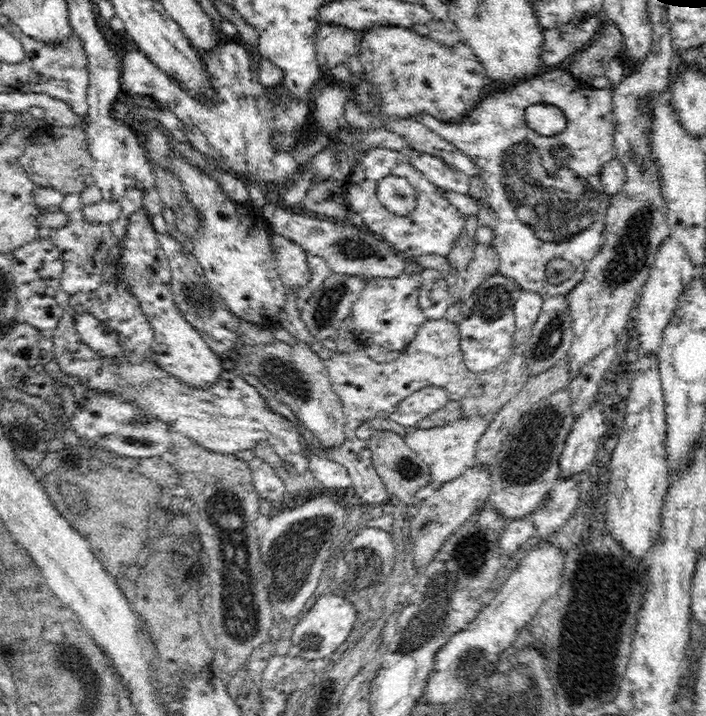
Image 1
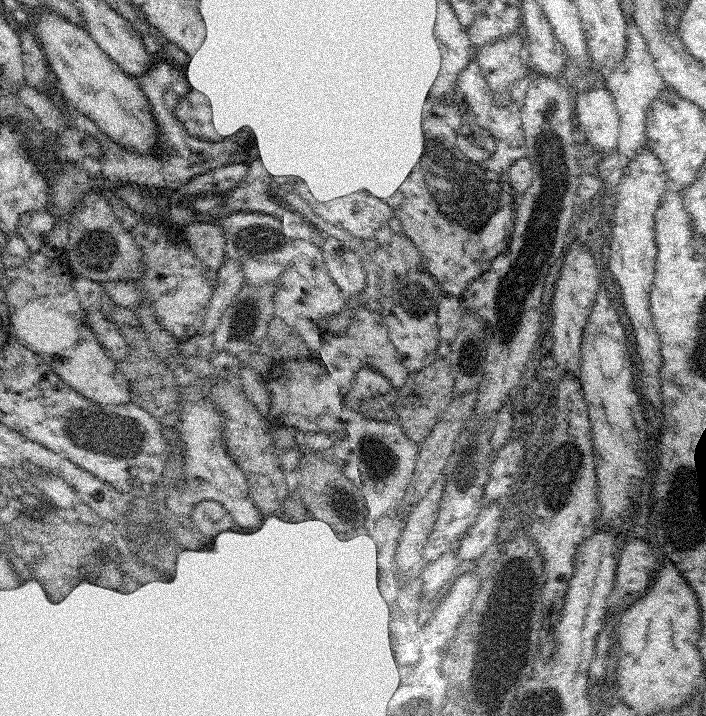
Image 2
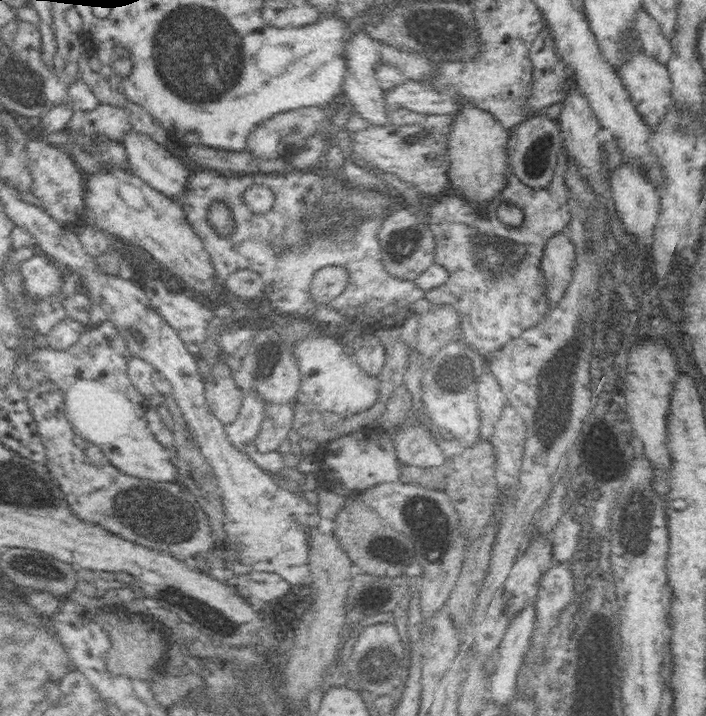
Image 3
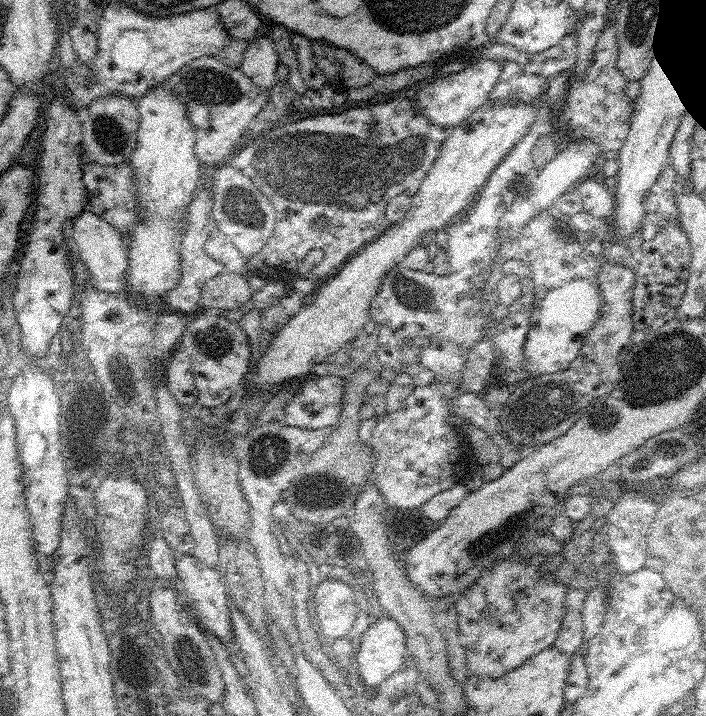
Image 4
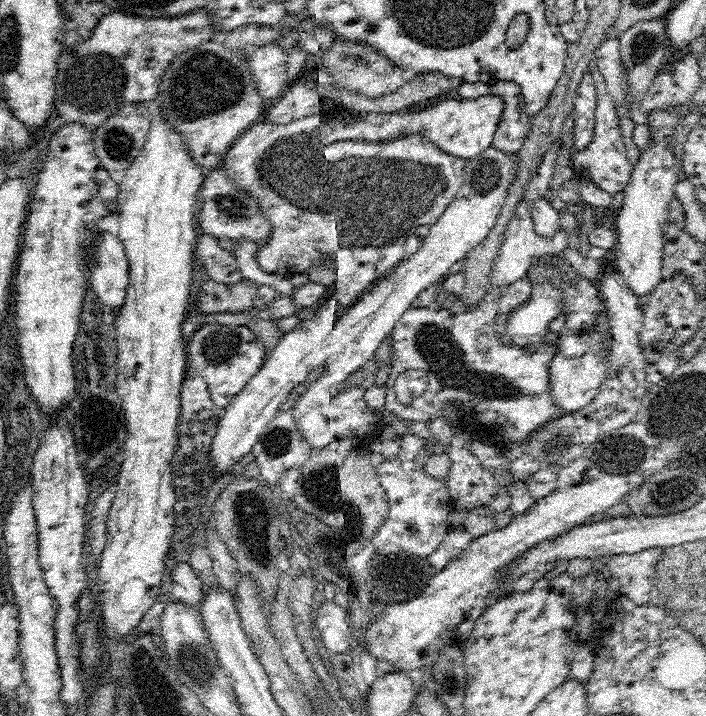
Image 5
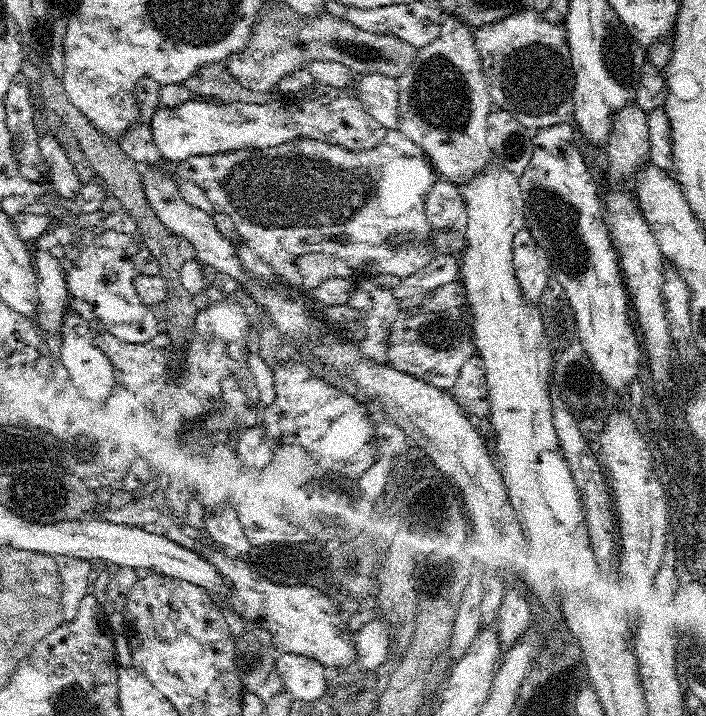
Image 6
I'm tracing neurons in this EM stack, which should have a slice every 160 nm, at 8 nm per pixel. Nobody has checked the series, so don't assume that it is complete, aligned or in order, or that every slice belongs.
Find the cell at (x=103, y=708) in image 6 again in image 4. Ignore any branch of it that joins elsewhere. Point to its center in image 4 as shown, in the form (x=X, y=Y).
(x=650, y=652)

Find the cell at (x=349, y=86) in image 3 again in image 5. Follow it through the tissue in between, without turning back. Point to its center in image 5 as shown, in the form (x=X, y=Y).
(x=266, y=62)

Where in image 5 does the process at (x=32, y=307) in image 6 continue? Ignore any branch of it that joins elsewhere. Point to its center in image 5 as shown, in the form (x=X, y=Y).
(x=637, y=255)

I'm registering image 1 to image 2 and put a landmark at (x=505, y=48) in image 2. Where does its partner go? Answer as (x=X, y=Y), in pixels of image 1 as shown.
(x=590, y=57)

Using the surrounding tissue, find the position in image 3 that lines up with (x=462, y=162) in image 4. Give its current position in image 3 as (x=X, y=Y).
(x=177, y=247)

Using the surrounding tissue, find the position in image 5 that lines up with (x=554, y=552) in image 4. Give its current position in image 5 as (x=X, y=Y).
(x=558, y=600)

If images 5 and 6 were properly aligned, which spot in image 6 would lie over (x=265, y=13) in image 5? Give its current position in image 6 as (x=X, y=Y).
(x=370, y=31)

